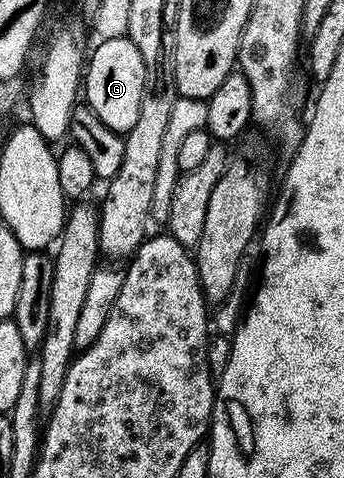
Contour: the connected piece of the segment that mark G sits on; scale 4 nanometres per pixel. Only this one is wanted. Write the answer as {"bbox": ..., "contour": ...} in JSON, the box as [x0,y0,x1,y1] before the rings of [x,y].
{"bbox":[83,38,145,135],"contour":[[[103,38],[96,43],[93,55],[87,58],[83,70],[83,98],[90,110],[119,135],[126,135],[139,120],[139,104],[143,101],[145,65],[139,48],[128,38]]]}

